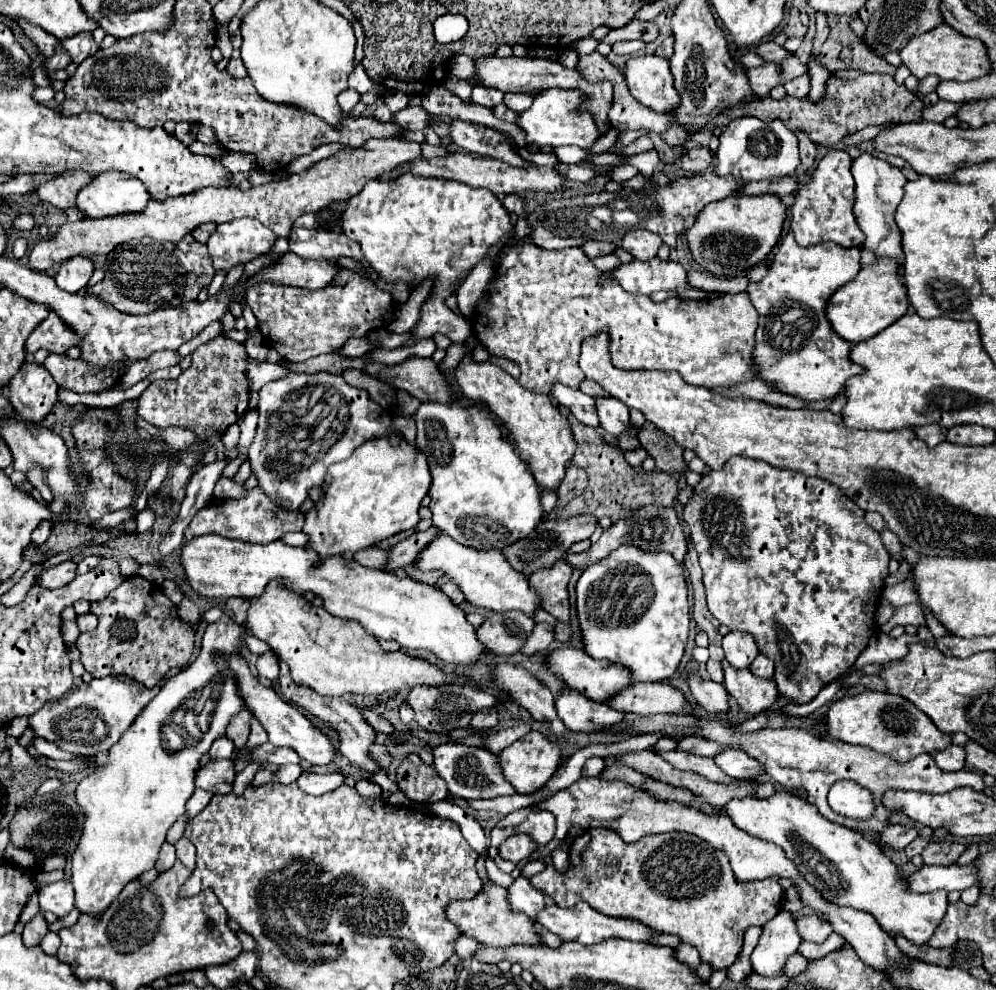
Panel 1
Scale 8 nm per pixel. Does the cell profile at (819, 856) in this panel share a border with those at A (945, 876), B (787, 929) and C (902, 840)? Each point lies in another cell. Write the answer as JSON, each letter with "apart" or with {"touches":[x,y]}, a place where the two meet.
{"A":{"touches":[922,892]},"B":"apart","C":{"touches":[880,845]}}

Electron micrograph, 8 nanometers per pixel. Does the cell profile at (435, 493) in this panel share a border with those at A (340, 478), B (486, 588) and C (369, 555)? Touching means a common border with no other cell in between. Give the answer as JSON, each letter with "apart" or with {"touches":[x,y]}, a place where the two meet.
{"A":{"touches":[427,465]},"B":{"touches":[466,545]},"C":"apart"}

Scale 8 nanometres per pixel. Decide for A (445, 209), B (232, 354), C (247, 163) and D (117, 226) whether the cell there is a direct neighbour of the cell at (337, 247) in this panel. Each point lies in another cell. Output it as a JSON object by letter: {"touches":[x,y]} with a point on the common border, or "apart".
{"A":{"touches":[357,243]},"B":"apart","C":"apart","D":{"touches":[296,219]}}

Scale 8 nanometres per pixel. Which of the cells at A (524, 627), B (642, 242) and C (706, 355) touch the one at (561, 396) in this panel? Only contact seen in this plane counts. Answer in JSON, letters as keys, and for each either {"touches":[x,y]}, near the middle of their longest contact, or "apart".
{"A":"apart","B":"apart","C":{"touches":[562,384]}}

